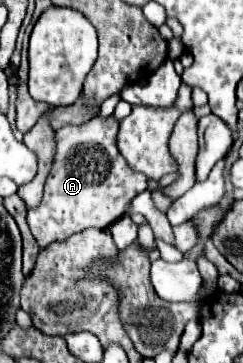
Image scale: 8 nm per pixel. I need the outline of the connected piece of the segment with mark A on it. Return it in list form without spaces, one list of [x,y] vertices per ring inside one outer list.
[[[93,117],[91,121],[85,121],[81,125],[67,125],[55,133],[57,155],[45,183],[43,199],[35,209],[29,209],[27,213],[27,223],[39,247],[47,247],[53,241],[65,241],[71,235],[81,233],[83,229],[89,229],[89,227],[95,227],[95,229],[109,227],[113,221],[117,221],[127,213],[131,201],[139,193],[149,189],[149,177],[129,169],[129,165],[117,151],[117,145],[115,145],[117,129],[119,129],[119,123],[113,117],[107,117],[107,119]]]

